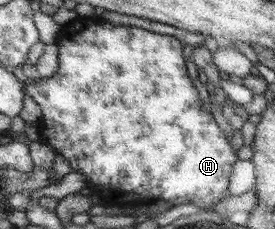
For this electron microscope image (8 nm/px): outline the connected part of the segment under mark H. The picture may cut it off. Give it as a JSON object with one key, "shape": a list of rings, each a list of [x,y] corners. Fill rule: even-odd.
{"shape":[[[78,16],[73,20],[60,25],[55,44],[58,46],[59,67],[57,73],[48,79],[39,79],[37,82],[26,84],[25,94],[30,96],[42,109],[42,118],[38,122],[41,140],[58,153],[62,154],[68,162],[72,171],[84,175],[86,185],[98,187],[101,193],[133,193],[138,197],[144,197],[147,202],[164,199],[171,201],[173,205],[194,203],[202,213],[213,211],[210,205],[220,202],[228,195],[230,186],[230,172],[234,168],[234,162],[238,160],[238,153],[232,150],[230,143],[226,141],[224,133],[202,107],[202,101],[194,89],[194,83],[190,81],[186,73],[186,59],[182,55],[182,42],[170,35],[162,35],[135,26],[113,25],[92,17]]]}

